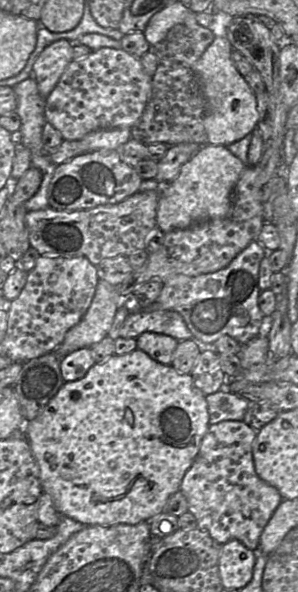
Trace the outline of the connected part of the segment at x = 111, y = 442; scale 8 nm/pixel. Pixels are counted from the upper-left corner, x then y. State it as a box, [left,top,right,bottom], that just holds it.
[25,348,210,526]

